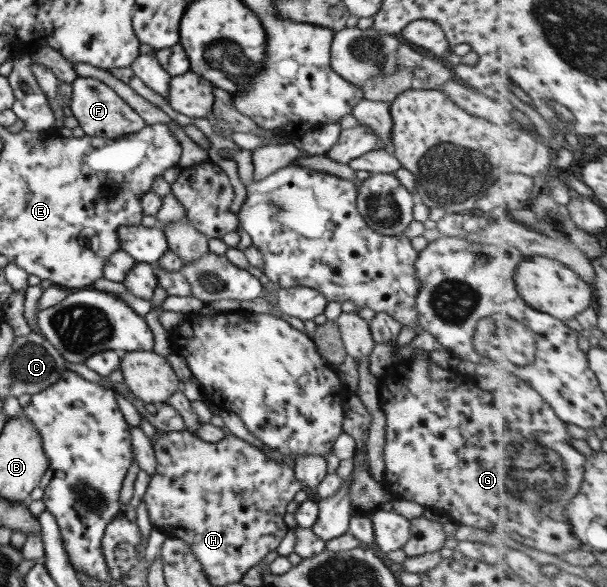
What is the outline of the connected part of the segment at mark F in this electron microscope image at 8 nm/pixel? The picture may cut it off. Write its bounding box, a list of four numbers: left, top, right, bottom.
[71,77,147,139]

